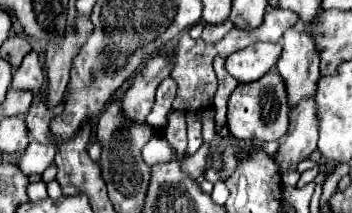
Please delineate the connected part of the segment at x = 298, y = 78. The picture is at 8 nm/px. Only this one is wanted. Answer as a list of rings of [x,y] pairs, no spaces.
[[[288,28],[284,34],[284,50],[276,68],[286,84],[290,108],[294,108],[302,98],[316,96],[316,84],[320,80],[318,60],[312,38],[296,32],[296,28]]]

